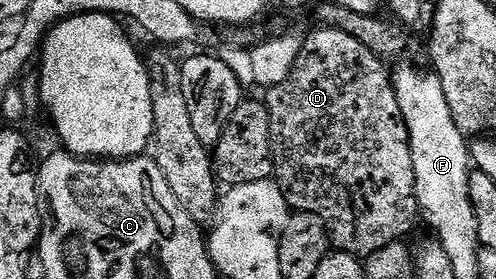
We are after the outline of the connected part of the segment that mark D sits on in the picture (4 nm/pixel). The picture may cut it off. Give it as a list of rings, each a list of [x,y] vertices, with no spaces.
[[[321,26],[320,28],[314,28],[313,31],[308,31],[305,34],[305,43],[303,48],[299,52],[299,60],[295,60],[295,68],[291,68],[291,73],[287,75],[287,80],[283,80],[283,84],[278,86],[268,87],[267,96],[264,95],[263,101],[266,108],[269,110],[269,119],[271,120],[271,152],[273,153],[273,178],[276,181],[277,187],[283,192],[283,196],[288,200],[290,207],[294,211],[302,214],[310,214],[315,216],[321,221],[321,226],[325,230],[325,235],[328,236],[332,249],[341,250],[345,254],[356,254],[358,256],[368,256],[379,252],[379,248],[387,248],[387,244],[392,242],[402,241],[406,236],[405,233],[413,226],[413,217],[418,217],[419,207],[417,205],[417,193],[415,192],[415,168],[413,167],[413,161],[411,160],[411,148],[409,147],[409,133],[405,131],[405,122],[401,119],[401,109],[399,108],[399,100],[393,92],[393,84],[390,73],[386,70],[386,66],[382,59],[374,55],[371,51],[360,43],[359,40],[355,40],[355,36],[348,35],[345,32],[336,30],[334,27]]]

